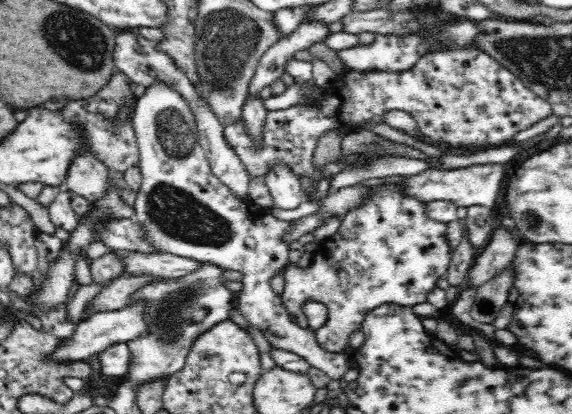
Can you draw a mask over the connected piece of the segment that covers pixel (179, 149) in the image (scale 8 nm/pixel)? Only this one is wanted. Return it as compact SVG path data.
M155 80L153 85L149 85L145 89L145 93L141 97L137 98L137 103L134 105L134 116L131 119L132 128L134 129L134 134L136 137L136 144L138 147L138 166L140 167L142 173L142 182L138 187L138 190L134 192L135 200L133 203L134 215L133 220L138 225L139 230L143 232L143 240L145 240L154 251L161 253L171 253L179 257L193 259L199 262L207 262L211 264L217 264L227 268L228 270L241 271L241 274L244 275L243 281L237 286L238 295L236 297L237 309L244 316L244 319L247 320L251 325L258 327L259 330L263 332L263 335L268 339L270 344L274 349L282 349L283 351L290 351L295 353L299 357L306 359L313 367L324 371L329 379L333 381L339 381L342 379L343 375L349 371L351 366L351 354L348 354L347 351L339 353L329 353L324 349L319 347L319 344L316 342L314 333L311 329L301 329L298 324L295 322L290 313L285 309L283 305L282 297L275 293L270 286L269 280L275 273L283 271L287 265L289 265L289 256L287 248L287 240L290 232L294 231L293 225L295 225L295 220L285 221L278 218L275 218L271 213L264 211L262 208L259 208L257 204L253 203L252 200L243 199L239 201L236 197L233 197L230 194L230 191L213 175L211 171L207 156L205 155L205 150L203 146L199 143L199 128L197 128L197 114L193 112L191 108L191 103L183 97L183 95L176 89L175 83L173 82L163 82L163 80Z

